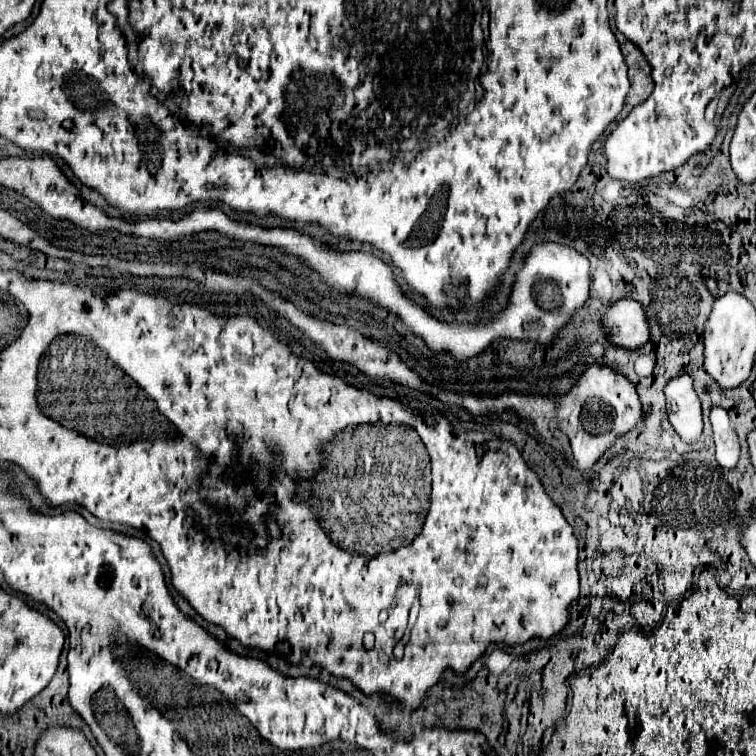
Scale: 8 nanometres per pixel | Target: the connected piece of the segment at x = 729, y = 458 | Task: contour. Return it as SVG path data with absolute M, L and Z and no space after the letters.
M720 405L710 409L710 423L714 429L714 443L716 443L716 459L720 467L734 469L740 455L740 443L734 433L734 427L728 419L728 411Z

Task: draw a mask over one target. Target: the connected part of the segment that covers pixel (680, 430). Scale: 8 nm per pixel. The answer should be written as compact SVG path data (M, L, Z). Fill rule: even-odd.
M682 373L670 379L664 387L668 421L674 431L686 441L694 441L702 433L702 409L700 399L692 387L692 377Z

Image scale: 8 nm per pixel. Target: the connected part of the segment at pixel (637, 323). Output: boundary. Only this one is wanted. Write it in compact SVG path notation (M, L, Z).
M620 297L604 307L602 325L606 337L618 347L636 349L650 341L650 329L642 307L632 297Z

